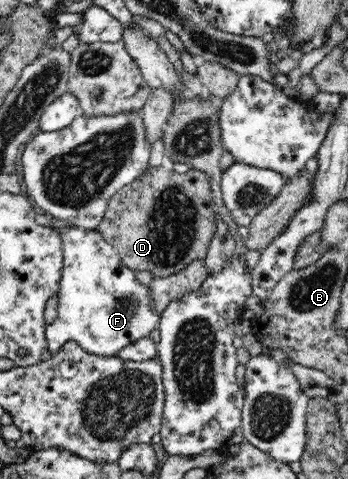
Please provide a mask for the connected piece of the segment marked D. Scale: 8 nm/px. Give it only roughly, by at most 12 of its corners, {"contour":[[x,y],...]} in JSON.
{"contour":[[150,166],[97,228],[156,278],[205,258],[211,178]]}

